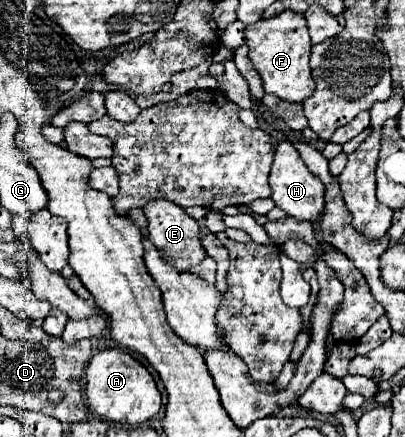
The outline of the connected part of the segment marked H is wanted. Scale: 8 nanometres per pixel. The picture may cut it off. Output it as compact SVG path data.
M281 141L275 147L275 159L271 165L269 185L273 189L275 205L281 207L287 215L301 219L301 221L317 221L321 217L323 207L325 207L325 201L323 201L325 187L313 173L309 173L303 159L297 155L295 147L289 141Z

